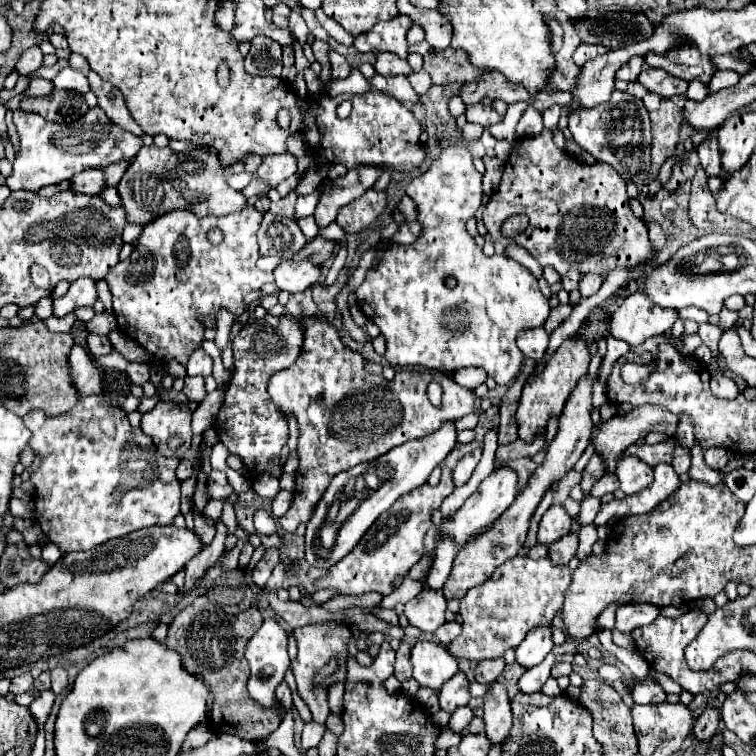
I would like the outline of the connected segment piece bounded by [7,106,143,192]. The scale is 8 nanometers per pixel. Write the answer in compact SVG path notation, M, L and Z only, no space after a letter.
M89 108L89 112L71 124L53 124L37 114L25 114L21 110L13 112L13 122L17 126L21 148L13 162L13 174L7 178L11 190L31 190L37 192L43 186L59 184L73 178L89 168L105 168L109 164L131 160L143 146L141 138L111 124L101 108Z

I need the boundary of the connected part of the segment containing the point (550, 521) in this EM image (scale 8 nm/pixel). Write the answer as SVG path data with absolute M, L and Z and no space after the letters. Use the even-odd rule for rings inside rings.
M551 506L539 522L537 544L551 544L559 540L561 536L571 532L571 524L573 524L573 518L563 510L563 506Z

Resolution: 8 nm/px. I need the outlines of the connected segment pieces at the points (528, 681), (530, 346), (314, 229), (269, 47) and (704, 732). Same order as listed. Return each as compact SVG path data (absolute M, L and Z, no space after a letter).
M549 653L545 658L545 662L541 662L539 666L535 666L535 668L527 670L527 672L519 678L519 682L517 682L519 690L521 690L523 694L539 692L539 690L543 688L543 684L547 682L547 678L551 676L550 672L553 662L555 662L553 653Z
M543 326L531 328L531 330L523 330L523 332L519 332L519 336L517 336L517 346L519 346L519 350L521 350L527 358L531 358L531 360L535 360L535 362L539 362L539 360L543 358L545 350L547 350L547 342L549 342L549 334L545 332Z
M305 216L305 218L301 218L301 220L299 220L299 226L301 226L301 230L303 230L303 234L305 234L307 240L315 238L317 232L319 232L319 226L315 224L313 216Z
M267 36L253 38L251 50L245 56L245 72L253 76L281 76L281 46Z
M705 710L695 724L695 738L709 740L717 730L717 720L719 720L717 710Z

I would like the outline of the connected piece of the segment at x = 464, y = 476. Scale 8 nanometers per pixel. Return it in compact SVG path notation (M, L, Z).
M477 448L477 450L473 450L471 454L467 454L467 456L457 464L457 468L453 470L453 482L455 486L463 486L463 484L471 478L475 466L477 466L479 460L481 460L481 452L483 452L483 450Z

